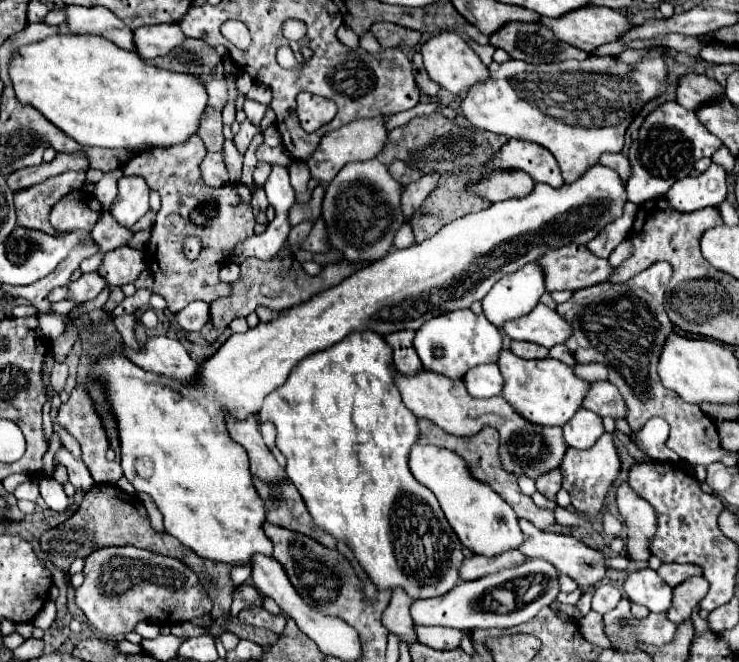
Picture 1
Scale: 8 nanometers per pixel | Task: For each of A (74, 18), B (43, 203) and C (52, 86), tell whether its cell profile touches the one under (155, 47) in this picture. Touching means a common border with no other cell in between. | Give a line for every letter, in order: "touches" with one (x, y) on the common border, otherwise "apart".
A: touches (133, 40)
B: apart
C: touches (140, 56)

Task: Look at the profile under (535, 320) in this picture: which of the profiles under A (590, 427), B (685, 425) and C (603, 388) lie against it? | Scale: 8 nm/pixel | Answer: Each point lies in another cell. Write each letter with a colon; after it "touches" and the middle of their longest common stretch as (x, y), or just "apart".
A: apart
B: touches (567, 321)
C: apart

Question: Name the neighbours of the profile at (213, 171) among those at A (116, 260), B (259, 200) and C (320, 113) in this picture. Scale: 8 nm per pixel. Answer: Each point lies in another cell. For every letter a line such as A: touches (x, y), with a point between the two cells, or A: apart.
A: apart
B: apart
C: apart

